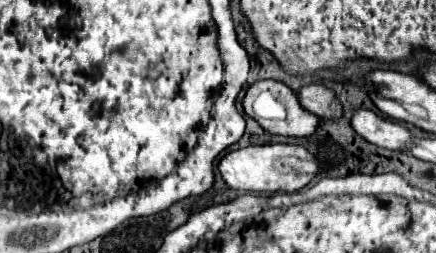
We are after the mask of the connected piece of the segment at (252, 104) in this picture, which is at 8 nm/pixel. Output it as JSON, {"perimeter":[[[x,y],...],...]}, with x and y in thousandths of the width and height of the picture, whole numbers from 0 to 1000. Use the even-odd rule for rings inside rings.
{"perimeter":[[[592,320],[583,328],[569,360],[564,383],[555,399],[560,415],[560,447],[573,455],[578,470],[587,470],[596,486],[596,502],[610,526],[624,534],[647,534],[647,542],[706,542],[720,526],[720,510],[729,510],[734,470],[725,455],[716,455],[711,439],[702,439],[679,368],[670,352],[661,352],[651,328],[642,320]],[[601,368],[619,368],[633,399],[642,399],[656,431],[656,462],[651,470],[624,470],[615,455],[596,447],[596,415],[592,391]]]}

